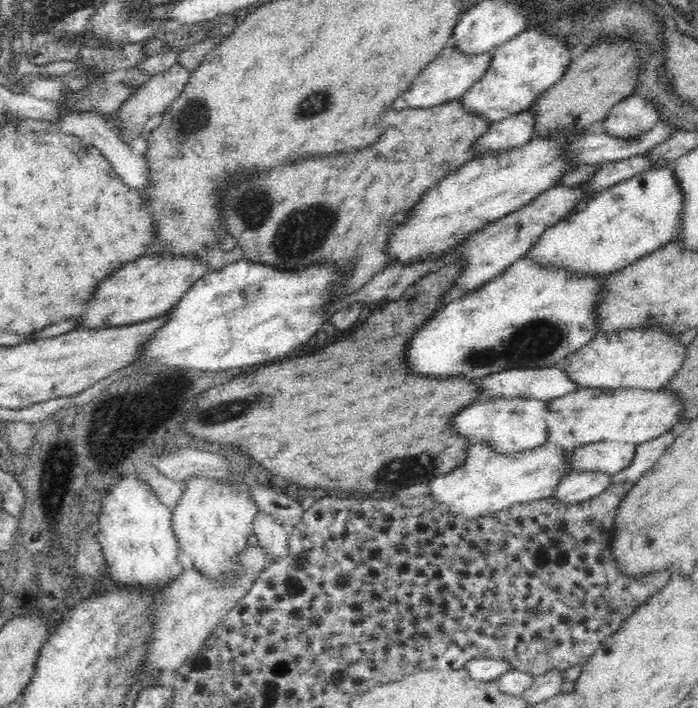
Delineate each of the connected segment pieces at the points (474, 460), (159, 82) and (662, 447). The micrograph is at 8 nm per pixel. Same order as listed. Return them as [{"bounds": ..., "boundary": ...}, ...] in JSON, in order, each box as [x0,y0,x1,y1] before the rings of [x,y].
[{"bounds":[427,442,572,520],"boundary":[[[478,442],[466,449],[466,460],[458,468],[430,481],[427,494],[435,502],[445,504],[451,516],[466,520],[484,518],[514,505],[552,497],[562,477],[568,476],[568,470],[572,470],[569,468],[570,453],[561,446],[545,442],[532,450],[506,456]]]},{"bounds":[115,64,190,144],"boundary":[[[174,64],[174,66],[171,66],[168,70],[152,75],[150,80],[136,87],[127,98],[127,101],[122,103],[117,110],[115,126],[117,126],[116,131],[119,134],[120,140],[130,144],[134,138],[145,135],[151,123],[156,120],[169,107],[169,104],[178,98],[182,90],[184,90],[190,75],[190,70],[186,70],[183,66],[179,66],[179,64]]]},{"bounds":[611,431,678,485],"boundary":[[[668,431],[654,440],[637,445],[633,461],[622,472],[611,476],[611,485],[620,482],[635,483],[664,454],[668,445],[678,436],[678,431]]]}]

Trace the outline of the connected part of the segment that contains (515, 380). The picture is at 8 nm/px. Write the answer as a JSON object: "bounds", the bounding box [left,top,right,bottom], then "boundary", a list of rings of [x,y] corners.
{"bounds":[477,366,578,402],"boundary":[[[561,366],[552,368],[512,368],[500,370],[496,374],[489,374],[478,380],[477,388],[481,390],[480,400],[494,398],[533,398],[548,402],[578,390],[575,382],[567,377]]]}

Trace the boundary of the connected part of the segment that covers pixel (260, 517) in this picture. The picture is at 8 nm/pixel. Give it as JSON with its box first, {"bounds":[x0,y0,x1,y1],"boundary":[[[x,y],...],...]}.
{"bounds":[252,512,289,562],"boundary":[[[258,512],[252,522],[252,534],[258,537],[258,544],[272,562],[288,554],[289,534],[271,516]]]}

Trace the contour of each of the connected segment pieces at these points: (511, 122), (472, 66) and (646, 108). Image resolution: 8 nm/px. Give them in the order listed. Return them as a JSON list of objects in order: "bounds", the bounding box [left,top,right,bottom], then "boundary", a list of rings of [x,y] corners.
[{"bounds":[471,110,534,157],"boundary":[[[528,110],[522,111],[504,120],[494,122],[489,129],[471,146],[474,157],[488,152],[508,152],[512,148],[524,146],[534,138],[534,115]]]},{"bounds":[392,46,492,110],"boundary":[[[457,46],[444,48],[442,52],[432,61],[429,62],[414,79],[412,86],[400,96],[396,98],[396,102],[392,104],[394,110],[402,110],[402,108],[430,108],[438,106],[452,100],[462,98],[462,95],[474,86],[478,79],[488,70],[492,58],[491,52],[482,52],[482,54],[464,54],[459,51]]]},{"bounds":[601,96,659,138],"boundary":[[[630,96],[615,104],[601,122],[603,131],[614,138],[638,138],[659,121],[655,102],[645,96]]]}]

